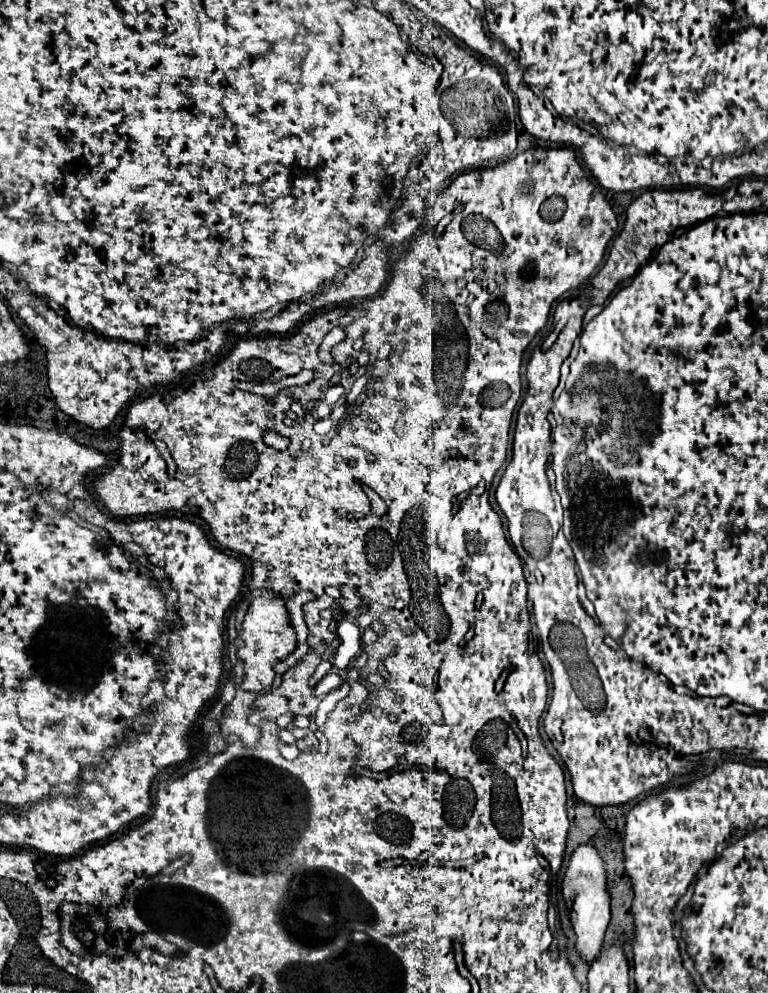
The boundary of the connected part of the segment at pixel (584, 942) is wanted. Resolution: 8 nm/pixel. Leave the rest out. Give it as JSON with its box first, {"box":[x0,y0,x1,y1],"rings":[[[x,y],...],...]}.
{"box":[562,844,609,962],"rings":[[[581,844],[573,856],[569,858],[569,864],[563,878],[562,895],[567,902],[569,918],[573,924],[573,930],[577,934],[577,950],[581,958],[587,962],[593,962],[595,956],[601,950],[603,936],[609,924],[609,890],[607,890],[607,874],[603,868],[603,856],[601,852],[591,844]]]}

